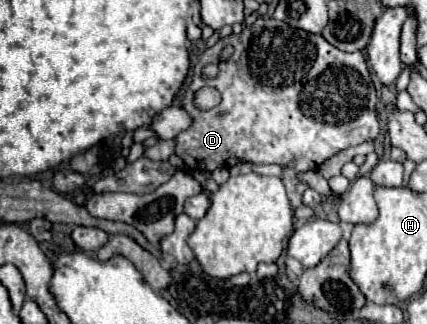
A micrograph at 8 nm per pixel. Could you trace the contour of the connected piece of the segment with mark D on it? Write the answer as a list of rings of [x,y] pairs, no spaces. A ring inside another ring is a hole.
[[[257,18],[257,22],[251,28],[243,28],[239,36],[231,34],[201,54],[199,64],[193,68],[191,84],[181,98],[181,106],[191,116],[193,124],[175,138],[175,152],[189,166],[189,170],[201,172],[213,172],[217,166],[231,168],[241,162],[287,164],[293,160],[295,170],[283,170],[283,182],[289,192],[291,206],[297,208],[301,206],[301,196],[295,192],[293,178],[299,172],[317,170],[325,160],[329,160],[337,152],[357,146],[365,140],[377,138],[381,124],[377,118],[375,104],[375,86],[371,82],[367,62],[361,52],[343,52],[331,46],[321,34],[297,30],[273,18]],[[225,46],[233,46],[233,54],[229,56],[229,60],[219,62],[219,74],[213,80],[203,80],[201,68],[209,64],[213,58],[221,58]],[[207,84],[219,90],[221,102],[213,110],[201,112],[193,106],[193,94]]]

